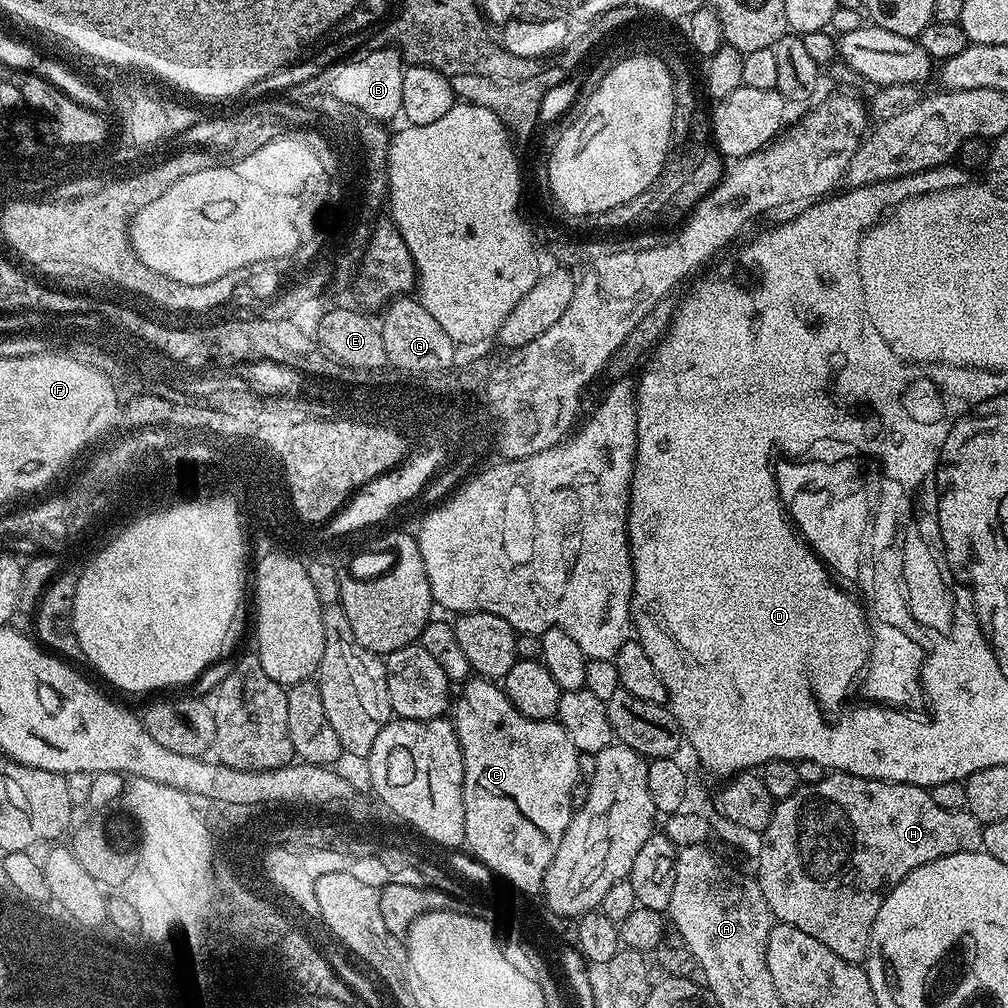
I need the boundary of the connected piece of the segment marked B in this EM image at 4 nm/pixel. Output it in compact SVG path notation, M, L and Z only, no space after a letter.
M395 46L376 48L365 56L353 55L339 64L328 64L320 76L319 87L347 105L356 106L364 118L371 121L387 122L401 115L402 78L406 67L402 53Z

